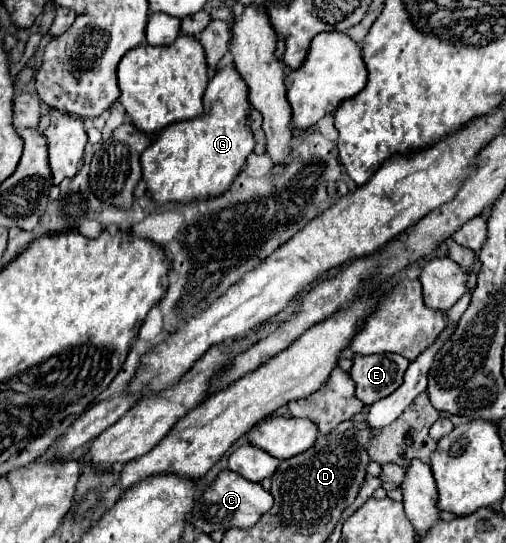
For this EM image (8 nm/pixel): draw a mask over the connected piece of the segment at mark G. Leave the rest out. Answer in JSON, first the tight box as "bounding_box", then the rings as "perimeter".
{"bounding_box":[140,67,254,203],"perimeter":[[[234,67],[218,71],[206,87],[204,113],[162,129],[140,159],[142,179],[154,203],[190,203],[226,193],[254,149],[254,135],[246,123],[248,111],[248,87],[238,71]]]}

